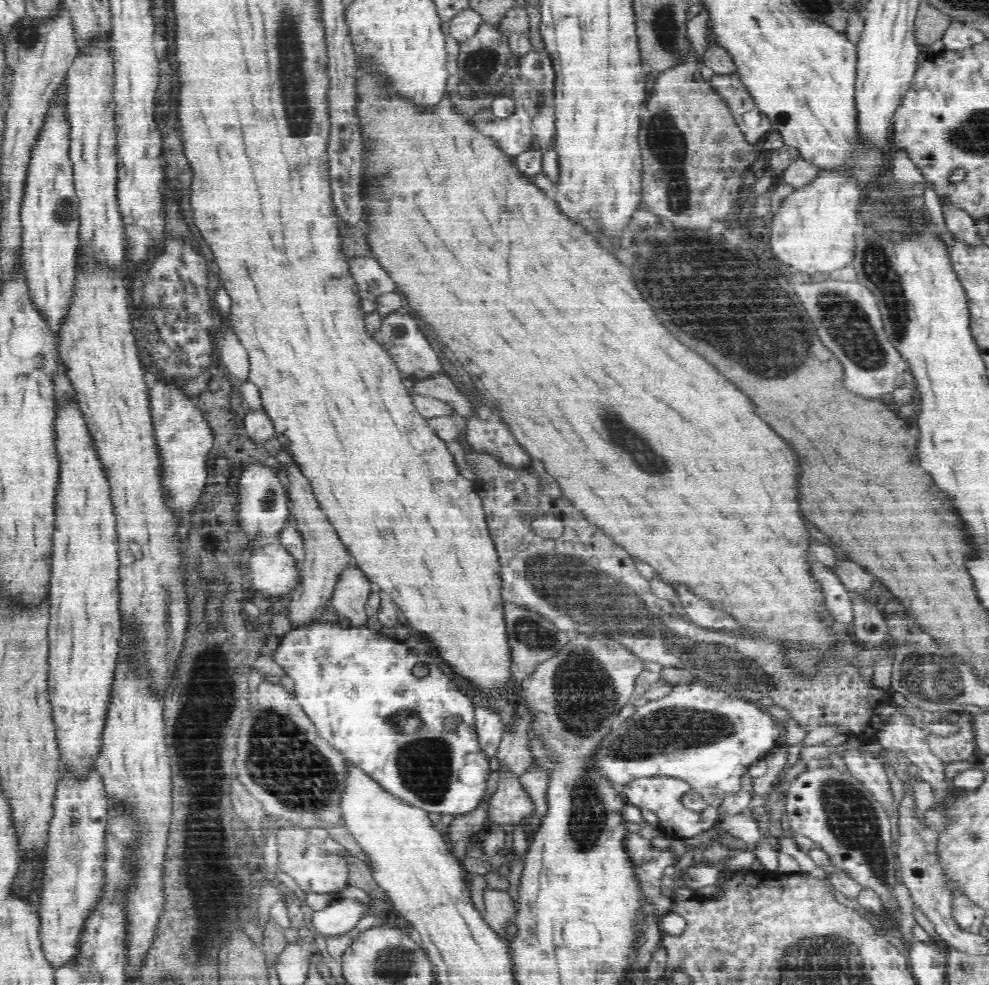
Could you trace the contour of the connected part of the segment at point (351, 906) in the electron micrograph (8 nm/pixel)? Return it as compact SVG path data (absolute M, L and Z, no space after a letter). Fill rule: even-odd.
M344 900L328 906L322 911L313 911L310 920L310 931L318 938L325 940L354 932L358 927L363 912L370 910L370 906L364 906L353 900Z

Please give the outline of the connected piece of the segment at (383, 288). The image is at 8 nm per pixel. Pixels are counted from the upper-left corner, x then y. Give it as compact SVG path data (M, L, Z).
M349 256L346 262L359 289L370 291L376 296L396 291L394 279L375 256Z

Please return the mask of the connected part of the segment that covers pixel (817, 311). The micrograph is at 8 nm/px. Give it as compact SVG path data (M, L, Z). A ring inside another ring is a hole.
M810 282L806 284L796 284L794 286L794 294L798 296L798 300L802 302L810 322L814 324L822 344L832 352L832 354L840 360L846 368L846 376L850 376L850 388L854 388L856 392L864 394L864 396L880 396L880 394L896 395L895 389L902 388L907 382L911 381L911 372L908 364L902 360L899 352L895 350L893 345L886 338L883 329L883 320L881 319L874 293L870 292L866 286L862 286L858 282L822 282L822 284L814 284Z

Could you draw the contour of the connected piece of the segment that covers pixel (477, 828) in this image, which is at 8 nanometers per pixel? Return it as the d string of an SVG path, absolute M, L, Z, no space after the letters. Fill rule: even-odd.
M480 800L480 806L474 812L464 816L456 815L450 822L445 833L450 841L451 853L458 860L465 857L468 842L485 830L488 810L488 802Z

